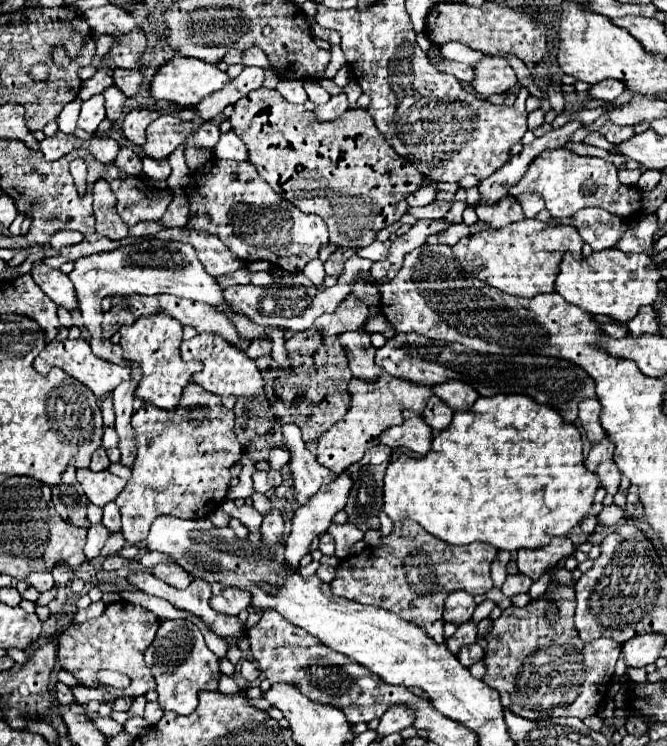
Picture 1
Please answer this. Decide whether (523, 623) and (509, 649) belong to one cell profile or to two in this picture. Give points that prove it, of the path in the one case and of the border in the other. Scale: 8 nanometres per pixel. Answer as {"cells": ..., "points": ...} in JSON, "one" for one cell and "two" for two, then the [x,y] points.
{"cells":"one","points":[[520,644]]}

